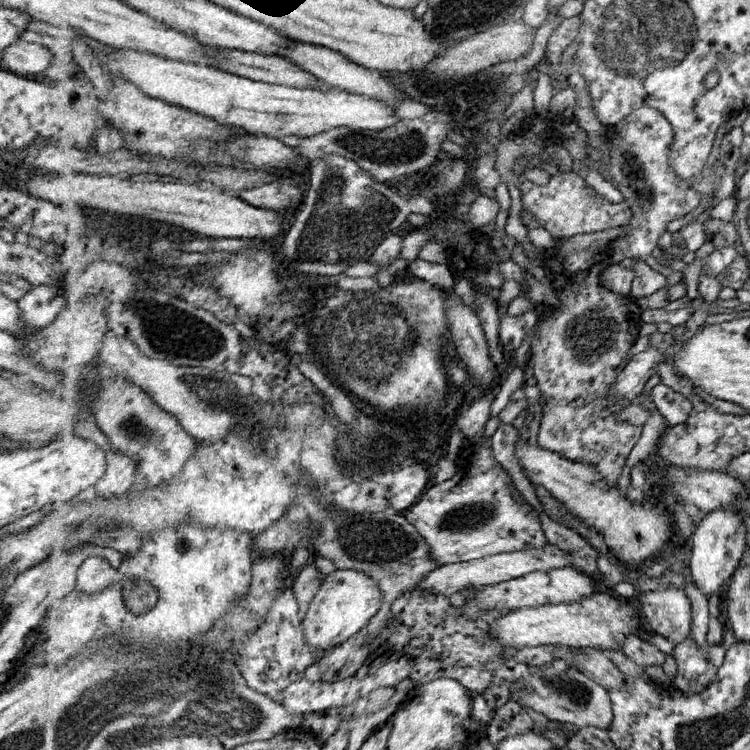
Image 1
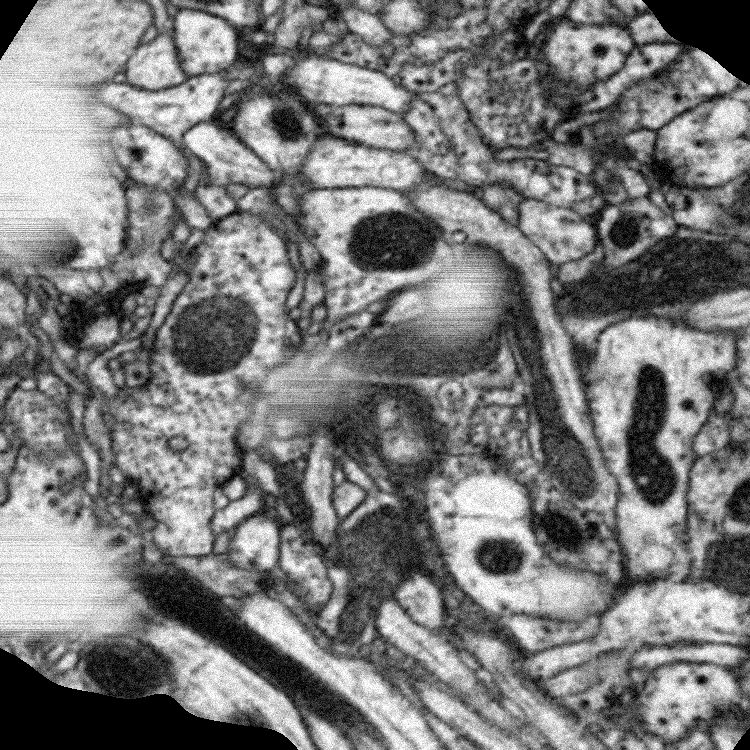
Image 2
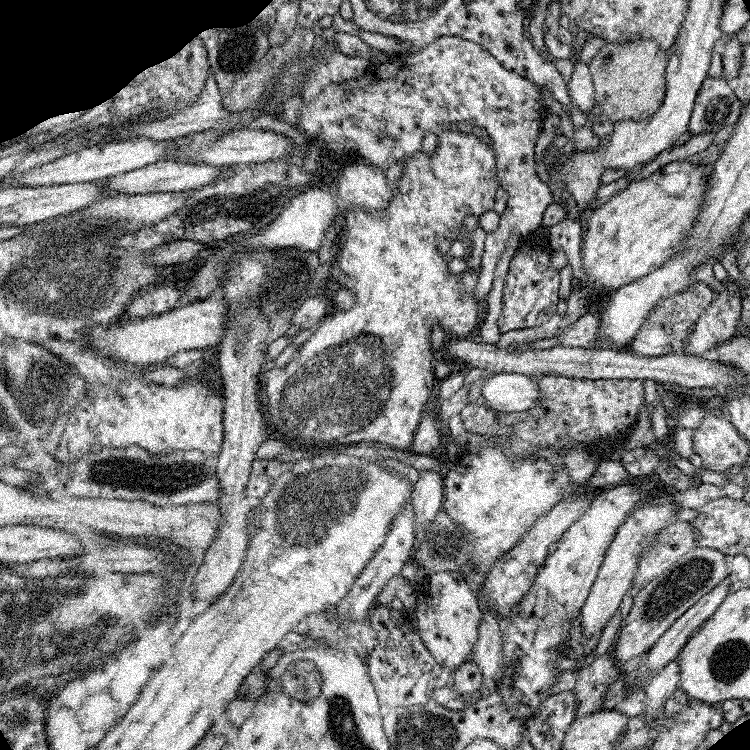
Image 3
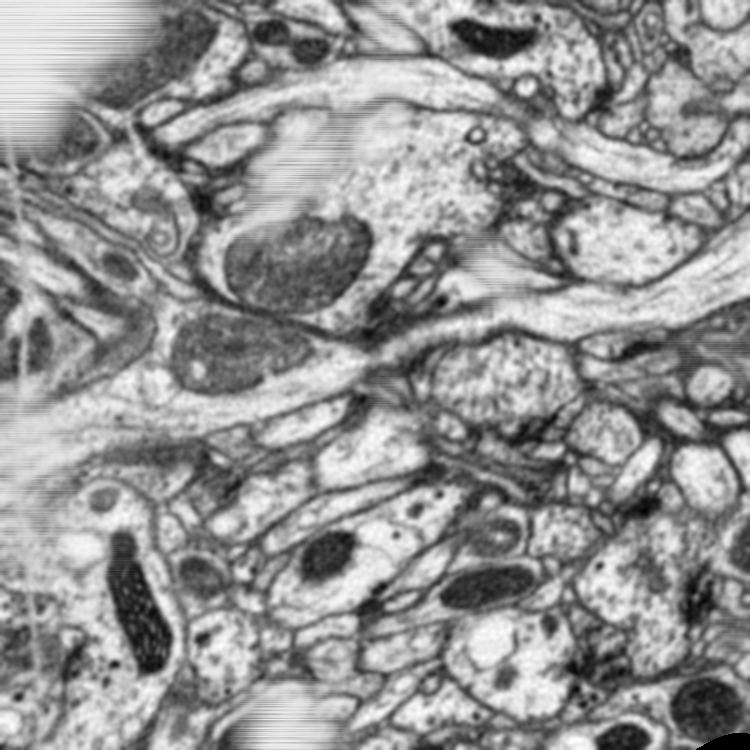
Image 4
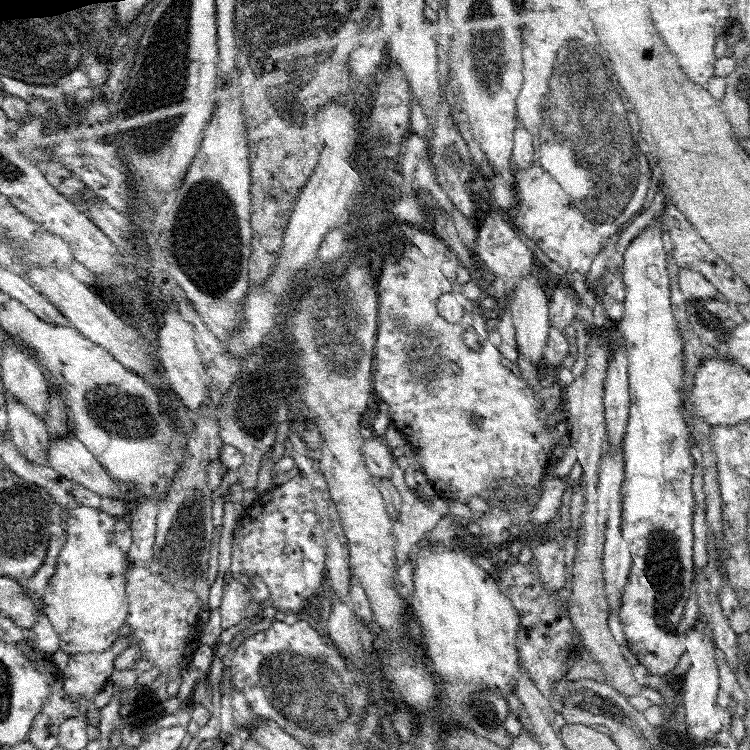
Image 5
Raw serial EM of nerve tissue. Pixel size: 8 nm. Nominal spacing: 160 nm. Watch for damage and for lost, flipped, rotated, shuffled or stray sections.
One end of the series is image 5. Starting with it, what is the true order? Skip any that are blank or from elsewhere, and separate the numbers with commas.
5, 4, 3, 1, 2

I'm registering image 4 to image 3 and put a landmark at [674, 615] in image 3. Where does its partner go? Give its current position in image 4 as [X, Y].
[483, 606]

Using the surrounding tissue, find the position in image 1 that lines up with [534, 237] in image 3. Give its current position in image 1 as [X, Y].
[618, 313]

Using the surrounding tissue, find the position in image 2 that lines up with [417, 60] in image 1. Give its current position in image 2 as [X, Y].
[224, 654]

